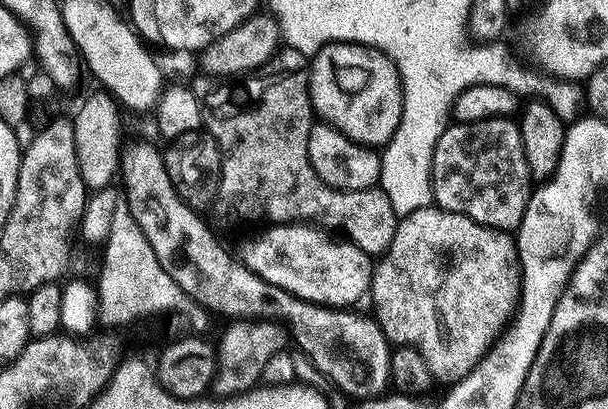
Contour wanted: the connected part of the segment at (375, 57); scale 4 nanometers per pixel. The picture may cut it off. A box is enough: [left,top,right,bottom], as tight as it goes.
[308,41,402,147]

